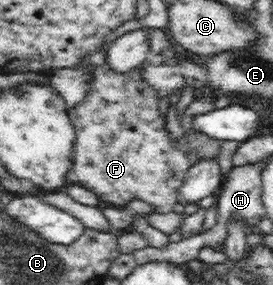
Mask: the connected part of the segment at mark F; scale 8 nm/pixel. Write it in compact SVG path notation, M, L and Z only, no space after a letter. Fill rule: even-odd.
M106 60L103 64L90 64L85 69L87 94L73 108L67 108L67 114L76 130L72 174L77 178L77 185L96 194L103 206L124 208L131 201L139 200L147 206L155 207L157 213L169 213L179 203L178 189L182 186L185 174L197 159L217 160L222 141L207 136L198 130L190 131L177 141L169 138L165 128L165 114L159 112L159 97L153 88L143 81L142 67L131 68L126 72L117 72Z

